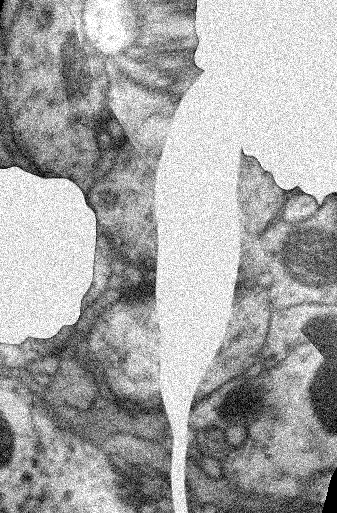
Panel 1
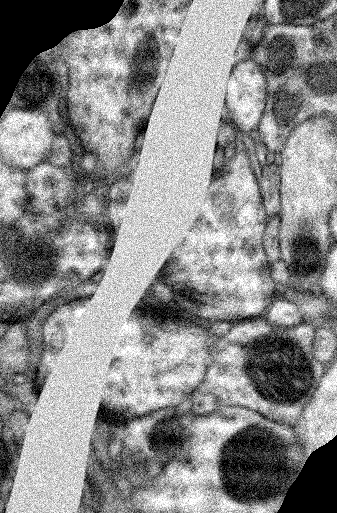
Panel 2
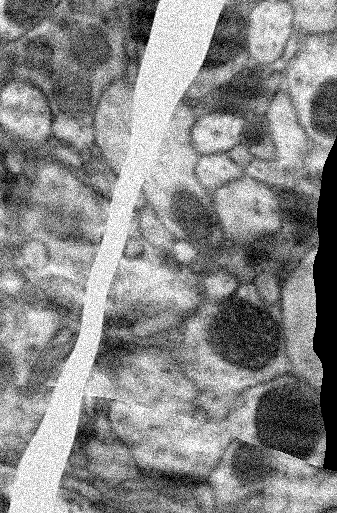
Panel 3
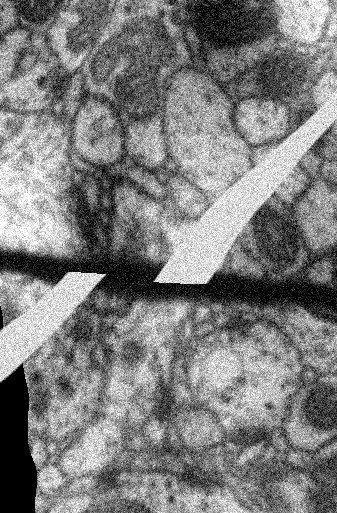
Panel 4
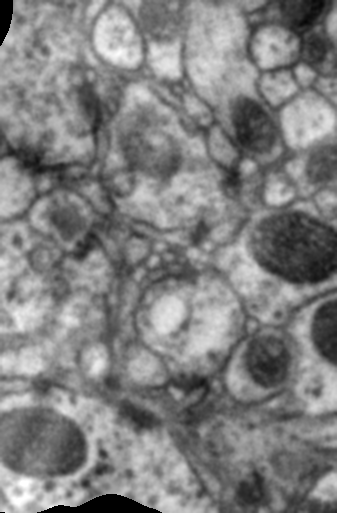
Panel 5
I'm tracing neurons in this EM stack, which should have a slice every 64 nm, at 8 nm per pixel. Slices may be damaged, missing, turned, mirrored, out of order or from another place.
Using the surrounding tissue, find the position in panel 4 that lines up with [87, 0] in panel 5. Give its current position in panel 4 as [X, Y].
[66, 102]

